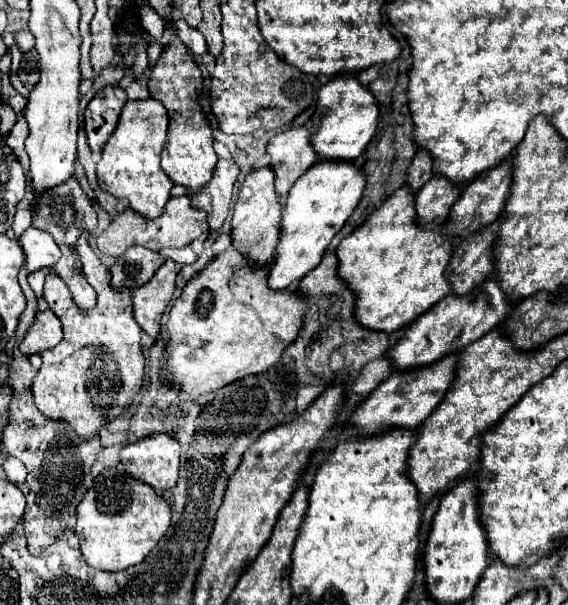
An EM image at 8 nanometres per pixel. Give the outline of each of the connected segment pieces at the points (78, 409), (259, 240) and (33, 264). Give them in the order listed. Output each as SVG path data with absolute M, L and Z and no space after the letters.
M83 231L81 237L77 239L75 251L79 253L81 261L83 261L83 271L87 281L95 287L97 291L97 305L93 309L77 309L67 285L63 283L63 279L51 271L45 279L45 299L49 303L49 307L57 313L57 317L63 323L63 341L59 345L55 345L53 349L47 349L45 353L41 353L43 357L43 365L39 369L39 373L33 379L33 399L35 405L41 413L45 413L51 419L63 419L67 421L79 435L87 437L91 435L95 429L103 427L107 421L115 419L117 415L121 415L127 405L131 405L133 397L139 393L141 389L141 379L143 379L143 363L145 357L141 353L141 327L137 325L135 317L133 317L133 305L131 305L131 289L123 287L121 291L111 289L109 281L111 281L111 269L107 265L103 265L99 261L99 257L93 253L91 245L89 245L89 231Z
M269 167L249 173L239 189L239 197L233 207L233 219L231 219L233 247L237 247L239 253L251 259L249 265L253 269L271 265L275 257L275 245L279 239L279 221L281 221L281 199L273 189L273 181L275 177Z
M33 227L23 231L23 235L19 237L19 245L25 253L27 275L43 267L53 267L61 257L61 251L57 249L57 243L53 241L53 237Z

